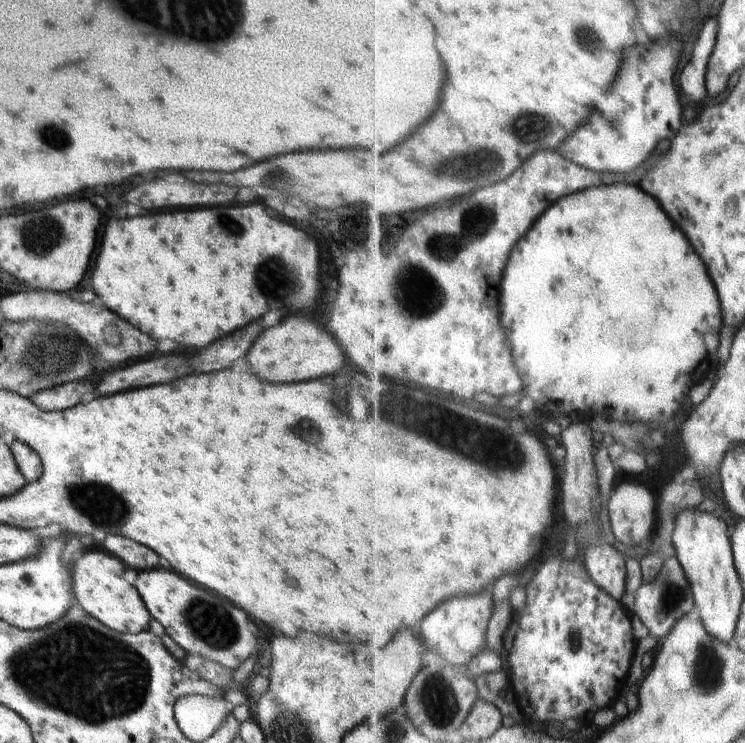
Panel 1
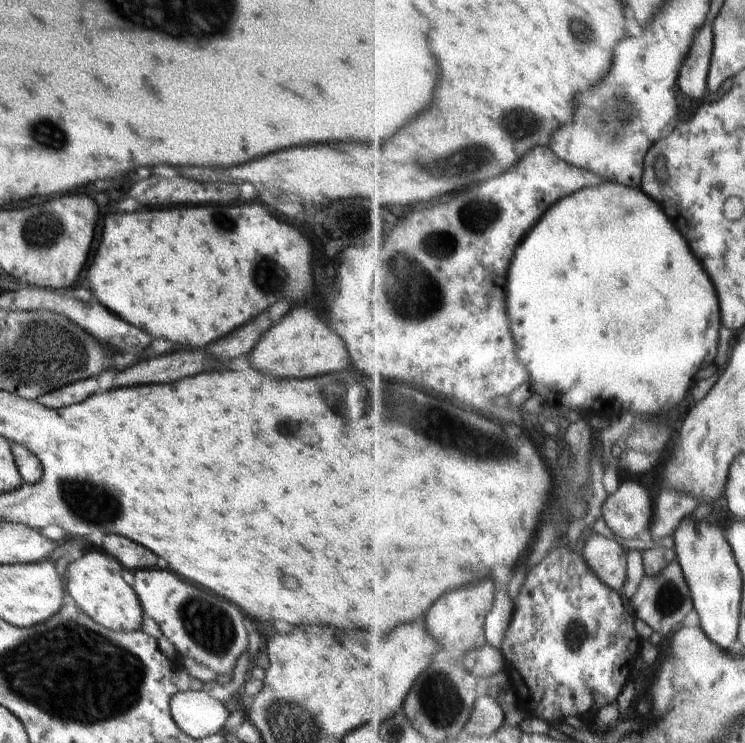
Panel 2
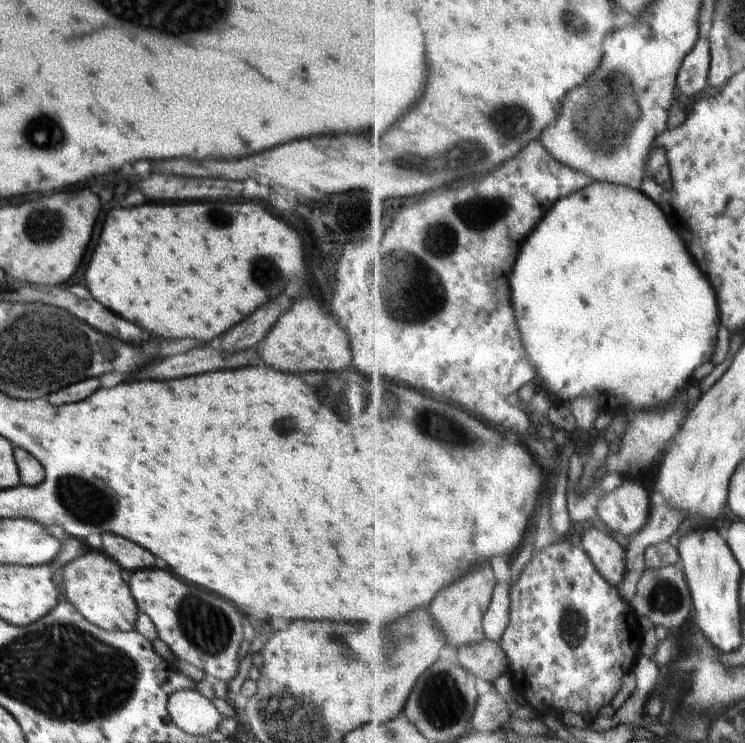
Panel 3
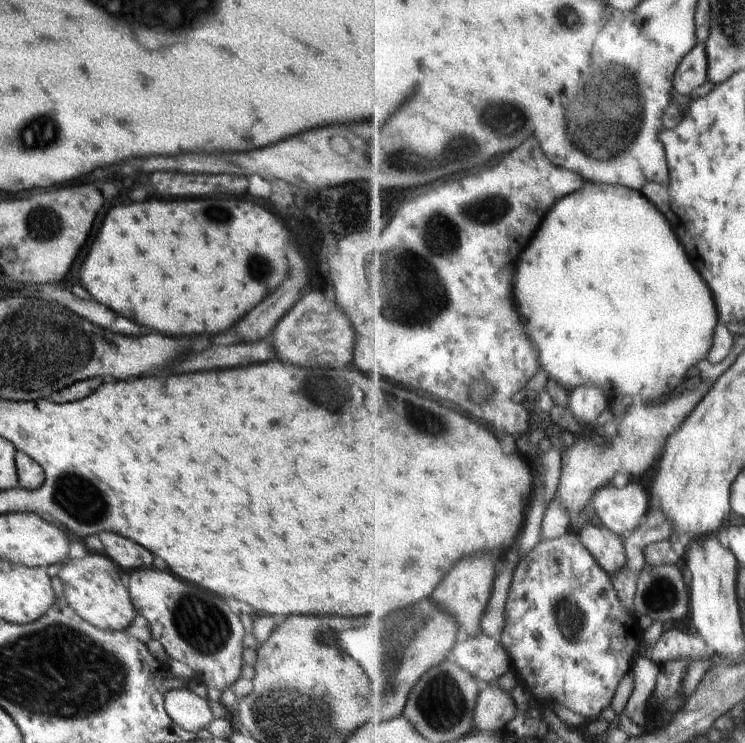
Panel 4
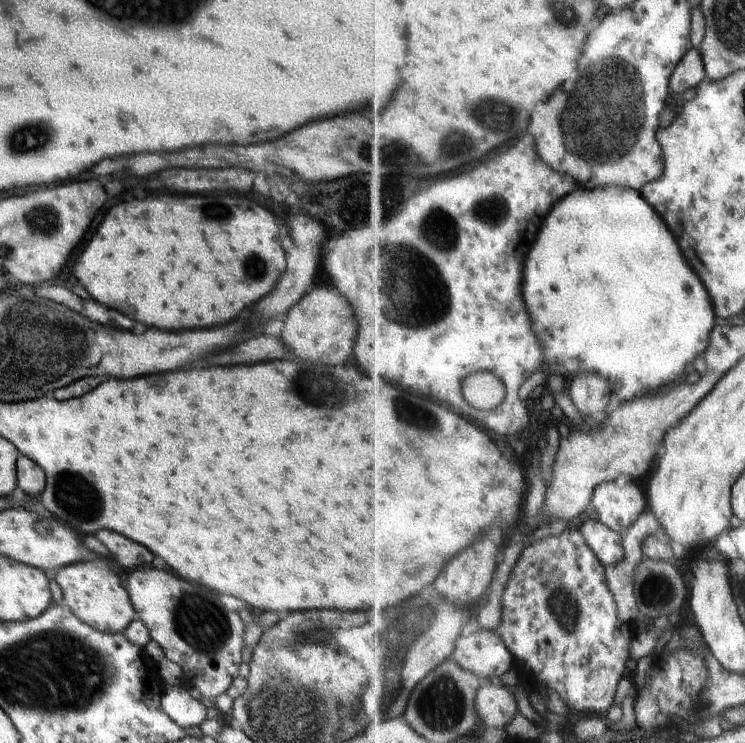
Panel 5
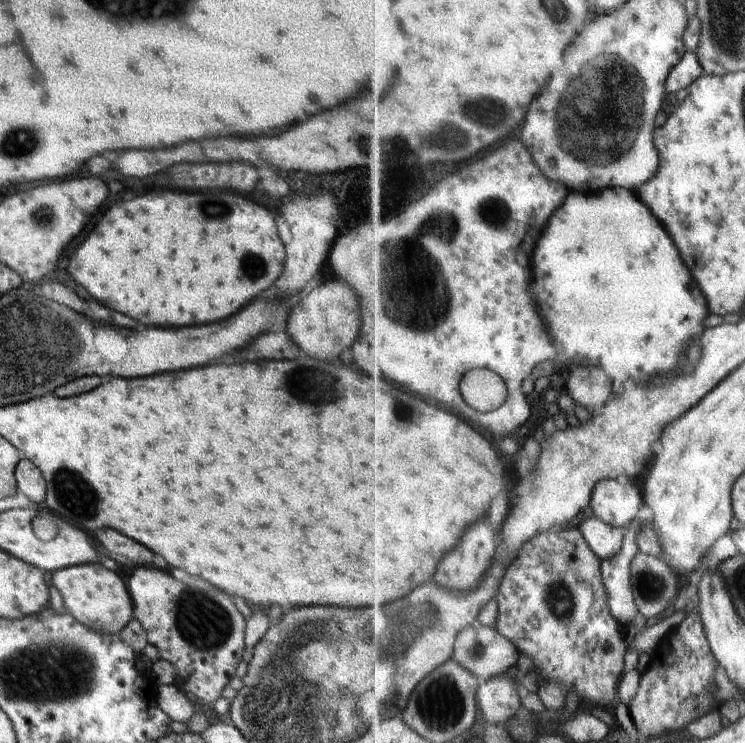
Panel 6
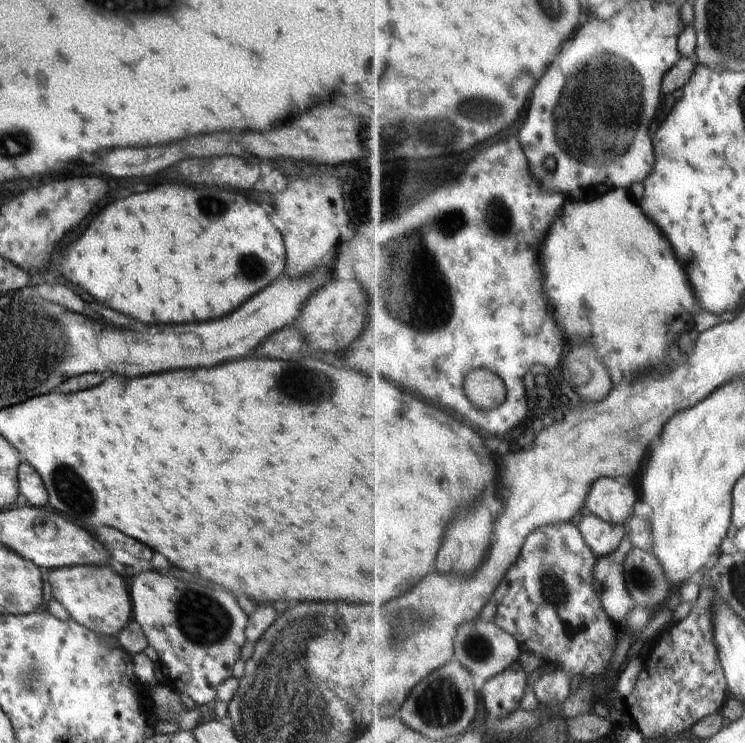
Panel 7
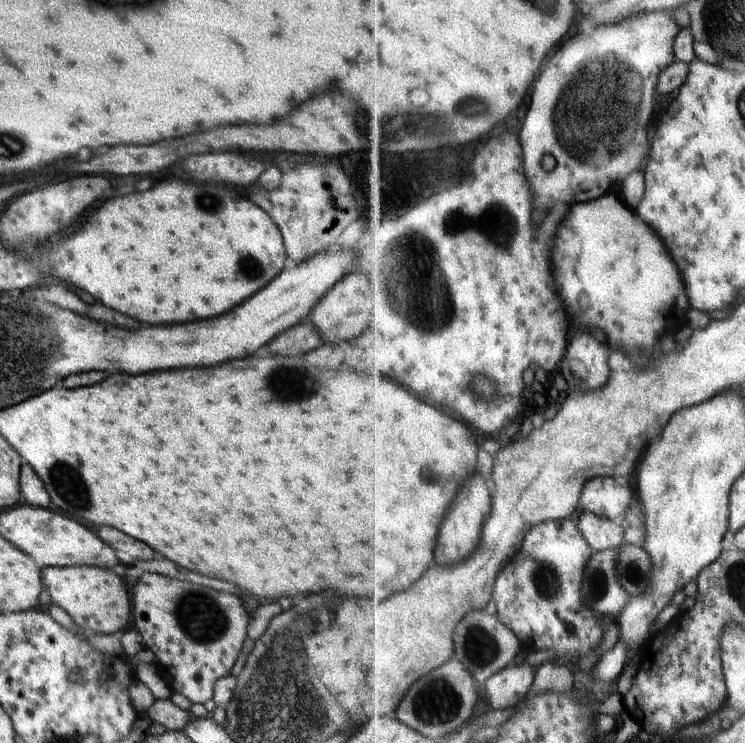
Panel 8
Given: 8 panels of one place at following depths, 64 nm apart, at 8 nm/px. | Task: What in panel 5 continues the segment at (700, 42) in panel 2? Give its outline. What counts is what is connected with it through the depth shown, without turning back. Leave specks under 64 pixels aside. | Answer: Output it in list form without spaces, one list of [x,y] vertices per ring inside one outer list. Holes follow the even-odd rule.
[[[696,47],[677,66],[671,78],[671,88],[678,94],[684,94],[690,88],[698,89],[707,78],[703,50],[701,47]]]

